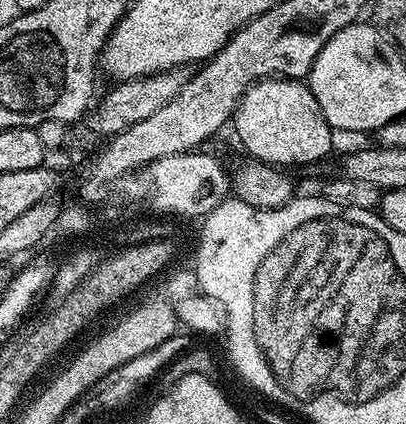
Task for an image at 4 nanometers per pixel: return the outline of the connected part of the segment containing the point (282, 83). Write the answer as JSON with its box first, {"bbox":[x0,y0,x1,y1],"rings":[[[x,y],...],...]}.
{"bbox":[231,78,335,166],"rings":[[[263,78],[241,97],[237,112],[231,119],[232,129],[237,129],[237,138],[250,159],[267,162],[270,166],[309,166],[325,158],[333,150],[335,131],[327,124],[311,88],[296,78]]]}

